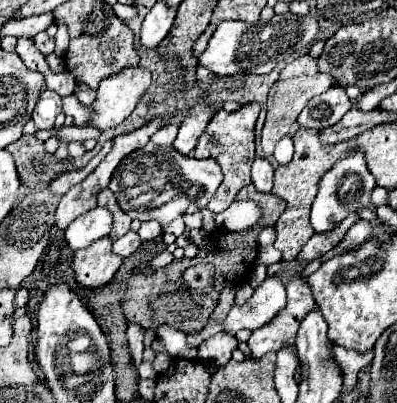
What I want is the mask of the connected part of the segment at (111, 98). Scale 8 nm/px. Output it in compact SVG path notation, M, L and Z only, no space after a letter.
M129 66L129 68L123 68L117 74L111 74L105 80L101 80L101 84L99 84L99 106L85 108L83 104L79 104L79 100L75 96L67 96L67 98L63 98L63 112L67 116L73 116L77 126L97 126L101 130L107 130L107 128L119 126L125 118L129 118L129 114L135 110L135 106L139 104L139 100L147 92L149 84L151 84L151 72L149 70Z

